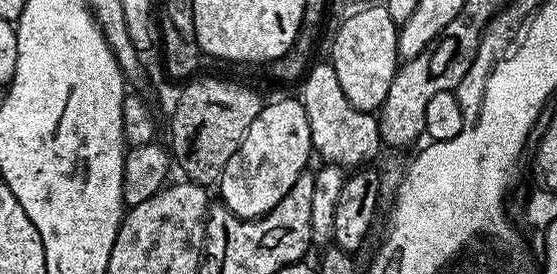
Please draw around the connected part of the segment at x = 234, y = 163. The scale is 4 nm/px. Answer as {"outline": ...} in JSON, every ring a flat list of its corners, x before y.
{"outline":[[301,99,267,103,248,126,239,148,224,166,220,181,221,203,242,220,257,220,259,216,271,212,284,198,284,194,292,190,296,178,307,171,309,164,306,163,310,160,310,154,312,156,308,114]]}

